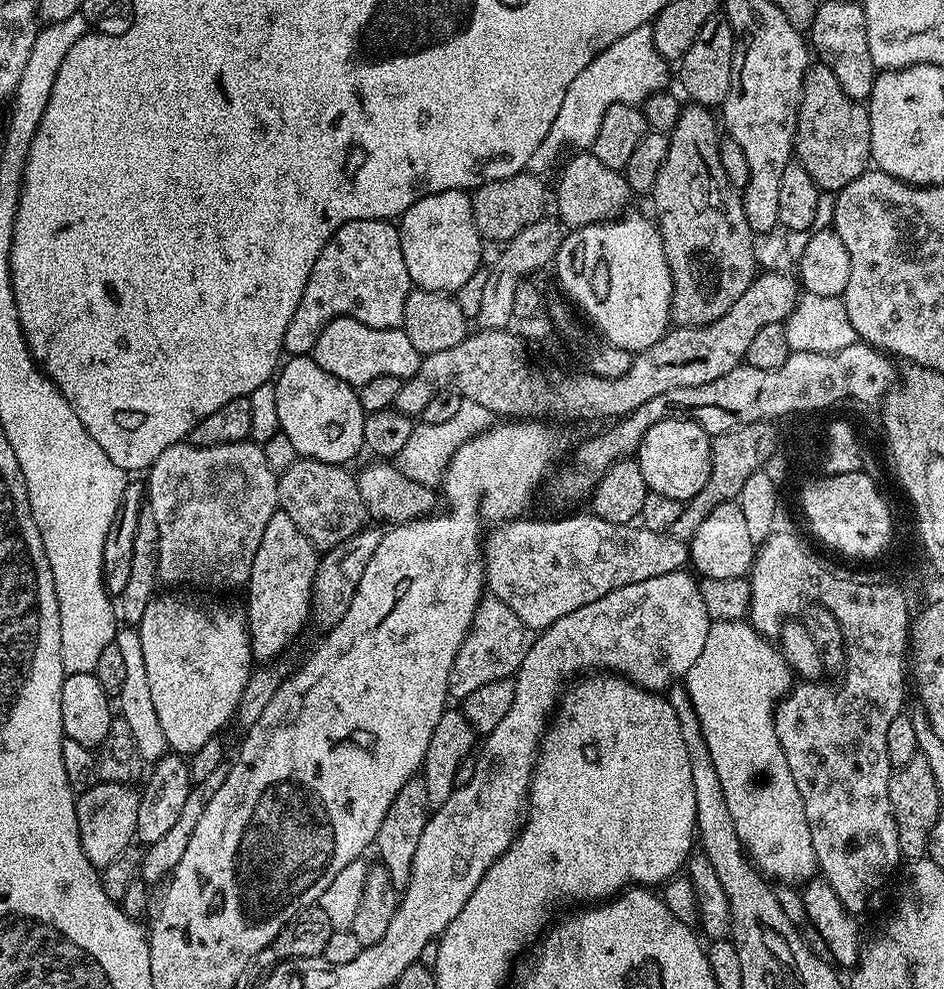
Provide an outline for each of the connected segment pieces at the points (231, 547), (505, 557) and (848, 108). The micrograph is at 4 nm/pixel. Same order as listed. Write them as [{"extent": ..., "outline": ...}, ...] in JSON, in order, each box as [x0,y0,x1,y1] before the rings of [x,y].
[{"extent":[146,440,278,589],"outline":[[[239,440],[239,441],[238,441],[238,442],[234,442],[234,443],[233,443],[233,444],[223,444],[223,445],[222,445],[222,446],[202,446],[202,447],[201,447],[201,448],[199,448],[199,446],[198,446],[198,445],[196,445],[196,444],[194,444],[194,443],[191,443],[191,442],[181,442],[181,443],[179,443],[179,444],[175,444],[175,445],[174,445],[174,446],[170,446],[170,447],[169,447],[169,448],[167,448],[167,449],[166,449],[166,450],[162,450],[162,454],[158,454],[158,458],[157,458],[157,459],[156,459],[156,461],[155,461],[155,462],[154,462],[154,463],[152,463],[152,466],[151,466],[151,468],[149,468],[149,469],[147,469],[147,472],[146,472],[146,477],[147,477],[147,476],[148,476],[148,484],[147,484],[147,483],[146,483],[146,507],[147,507],[147,508],[149,508],[149,509],[150,509],[150,510],[154,510],[154,519],[156,519],[156,520],[157,520],[157,522],[158,522],[158,570],[159,570],[159,571],[160,571],[160,574],[159,574],[159,579],[160,579],[160,580],[161,580],[161,581],[163,581],[163,583],[164,583],[164,580],[165,580],[165,582],[166,582],[166,583],[168,583],[168,586],[200,586],[200,585],[196,585],[196,584],[205,584],[205,586],[206,586],[206,587],[208,587],[208,588],[240,588],[240,589],[243,589],[243,588],[244,588],[244,587],[245,587],[245,585],[247,585],[247,582],[248,582],[248,579],[249,579],[249,578],[250,578],[250,570],[251,570],[251,569],[252,569],[252,567],[253,567],[253,566],[254,566],[254,554],[258,554],[258,542],[262,542],[262,533],[263,533],[263,532],[264,532],[264,531],[266,531],[266,522],[270,522],[270,518],[271,518],[271,517],[272,517],[272,516],[273,516],[273,514],[275,514],[275,512],[276,512],[276,511],[278,511],[278,497],[277,497],[277,494],[276,494],[276,486],[277,486],[277,483],[278,483],[278,476],[277,476],[277,473],[275,473],[275,472],[272,472],[272,471],[271,471],[271,470],[270,470],[270,466],[269,466],[269,465],[268,465],[268,463],[267,463],[267,462],[266,462],[266,454],[265,454],[265,453],[264,453],[264,449],[263,449],[263,447],[261,447],[261,445],[259,445],[259,444],[257,444],[257,443],[255,443],[255,442],[249,442],[249,441],[248,441],[248,440]]]},{"extent":[483,511,689,629],"outline":[[[591,511],[579,512],[561,515],[564,516],[561,520],[517,518],[501,522],[487,533],[483,541],[487,591],[506,602],[506,606],[510,606],[510,610],[514,610],[514,614],[522,618],[527,628],[546,629],[558,622],[558,618],[590,602],[598,602],[598,598],[606,598],[606,594],[622,586],[646,582],[646,578],[658,578],[658,574],[681,571],[689,563],[689,545],[671,534],[632,524],[614,525],[593,515]]]},{"extent":[794,63,871,194],"outline":[[[813,63],[804,73],[804,88],[800,91],[800,106],[796,113],[794,156],[797,161],[800,159],[799,167],[810,177],[817,189],[825,188],[829,194],[835,194],[866,171],[871,155],[867,103],[850,98],[850,94],[846,94],[846,90],[838,86],[838,78],[834,78],[834,74],[825,64]]]}]

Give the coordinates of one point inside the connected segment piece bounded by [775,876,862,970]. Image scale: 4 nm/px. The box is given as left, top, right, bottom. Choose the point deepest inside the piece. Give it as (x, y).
(832, 924)

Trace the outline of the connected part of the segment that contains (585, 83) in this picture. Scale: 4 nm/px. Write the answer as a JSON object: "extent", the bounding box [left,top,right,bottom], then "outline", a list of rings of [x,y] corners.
{"extent":[527,24,669,174],"outline":[[[647,24],[638,26],[638,30],[630,30],[630,34],[622,34],[618,42],[606,46],[592,59],[590,66],[582,70],[570,82],[566,90],[566,98],[562,98],[562,106],[558,106],[558,118],[550,126],[550,134],[542,138],[542,146],[530,154],[527,171],[533,174],[544,174],[544,171],[556,160],[556,155],[563,148],[568,150],[591,149],[594,138],[598,134],[598,126],[602,126],[602,114],[615,104],[641,105],[648,96],[655,92],[663,92],[668,84],[669,61],[658,54],[654,46],[654,34]]]}

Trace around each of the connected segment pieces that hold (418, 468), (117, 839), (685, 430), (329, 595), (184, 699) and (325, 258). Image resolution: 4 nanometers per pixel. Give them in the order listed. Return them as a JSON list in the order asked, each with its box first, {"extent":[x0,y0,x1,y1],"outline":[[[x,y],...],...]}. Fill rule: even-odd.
[{"extent":[394,399,494,488],"outline":[[[461,399],[458,411],[447,422],[417,423],[410,434],[410,442],[402,446],[402,450],[394,458],[394,463],[406,478],[427,488],[436,488],[443,481],[444,472],[448,469],[450,458],[454,458],[458,446],[462,446],[479,432],[485,432],[493,423],[494,414],[486,410],[486,406],[478,406],[474,402]]]},{"extent":[75,781,140,870],"outline":[[[99,781],[90,790],[77,795],[75,813],[79,822],[79,840],[83,853],[98,870],[131,847],[136,835],[139,805],[140,795],[131,785],[108,781]]]},{"extent":[638,418,712,502],"outline":[[[669,418],[646,430],[638,449],[638,461],[649,492],[686,502],[694,498],[694,494],[706,486],[706,478],[710,478],[712,437],[693,420]]]},{"extent":[312,526,384,630],"outline":[[[366,526],[352,538],[346,538],[346,542],[338,542],[338,546],[327,549],[319,557],[316,566],[316,577],[312,587],[312,616],[314,624],[320,630],[333,628],[350,610],[350,602],[358,590],[358,582],[362,582],[362,573],[366,566],[370,566],[370,558],[374,558],[374,550],[378,550],[378,542],[382,542],[384,532],[381,529]]]},{"extent":[138,590,254,754],"outline":[[[168,590],[168,593],[157,594],[152,597],[150,606],[146,606],[138,625],[142,638],[142,659],[146,661],[146,679],[150,685],[150,698],[154,701],[154,710],[158,714],[158,723],[166,733],[169,749],[176,754],[191,754],[202,749],[202,746],[221,735],[222,730],[236,715],[238,698],[242,698],[242,690],[246,686],[248,677],[254,671],[252,659],[252,639],[248,633],[248,614],[243,607],[235,608],[232,604],[223,604],[220,600],[211,600],[208,596],[199,596],[196,590]]]},{"extent":[284,220,412,357],"outline":[[[352,220],[349,224],[343,224],[330,242],[326,242],[318,254],[318,262],[314,262],[314,270],[310,270],[306,290],[302,290],[302,302],[298,302],[298,310],[294,310],[290,326],[286,326],[284,352],[289,357],[309,355],[314,342],[318,342],[318,334],[322,334],[324,327],[340,316],[349,316],[375,328],[401,327],[406,298],[412,287],[412,279],[406,270],[406,258],[402,258],[400,230],[395,223],[387,220]]]}]

